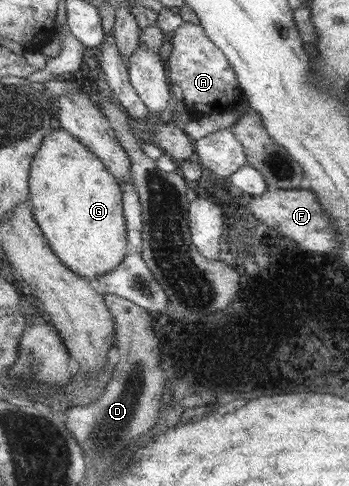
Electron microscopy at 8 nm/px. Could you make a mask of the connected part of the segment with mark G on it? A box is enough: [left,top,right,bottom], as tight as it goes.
[29,128,129,281]

